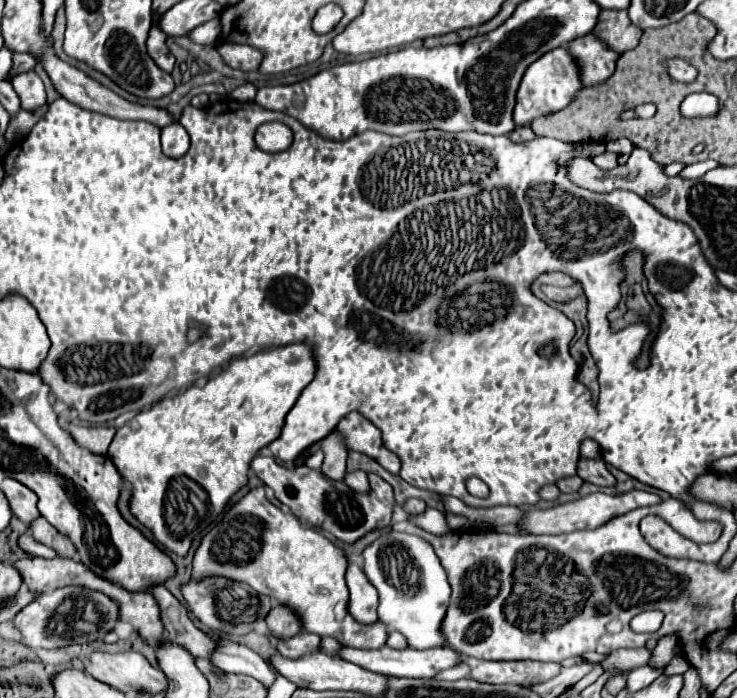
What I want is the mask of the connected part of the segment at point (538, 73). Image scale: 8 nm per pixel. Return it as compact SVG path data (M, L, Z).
M565 47L557 51L549 51L549 55L537 59L537 63L533 63L529 71L525 71L525 79L521 81L521 87L517 93L517 107L513 111L513 119L517 127L531 125L531 121L537 117L545 117L545 115L565 109L567 105L575 101L575 97L579 95L583 87L585 85L581 81L581 71L575 57Z

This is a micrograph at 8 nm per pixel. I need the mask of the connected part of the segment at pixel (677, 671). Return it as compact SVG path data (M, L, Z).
M675 655L671 659L671 663L665 667L663 675L667 675L667 677L671 677L671 675L683 675L687 669L689 669L689 663L685 661L685 657L683 655Z

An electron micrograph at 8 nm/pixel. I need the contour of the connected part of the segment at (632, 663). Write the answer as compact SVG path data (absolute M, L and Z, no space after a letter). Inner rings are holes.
M637 649L637 651L615 651L615 653L609 653L609 657L605 657L601 661L601 667L603 671L607 669L635 669L639 665L647 665L651 657L651 651L649 649Z

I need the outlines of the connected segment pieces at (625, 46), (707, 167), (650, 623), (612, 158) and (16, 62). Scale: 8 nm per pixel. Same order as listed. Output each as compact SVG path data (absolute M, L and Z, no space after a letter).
M607 9L601 11L601 19L593 33L597 39L607 43L607 47L617 55L637 47L643 35L643 31L631 23L627 11L607 11Z
M701 161L701 163L693 163L693 165L689 165L689 167L685 167L685 171L679 175L679 177L701 177L701 175L705 175L707 171L711 171L711 169L715 169L719 163L717 161Z
M643 611L631 621L631 629L637 633L653 633L661 627L663 613L661 611Z
M605 151L603 155L599 155L597 159L593 159L593 163L601 169L615 169L617 167L617 153L611 153L611 151Z
M15 53L13 55L13 73L11 75L17 75L21 71L29 71L37 65L37 59L33 59L33 55L25 55L25 53Z

